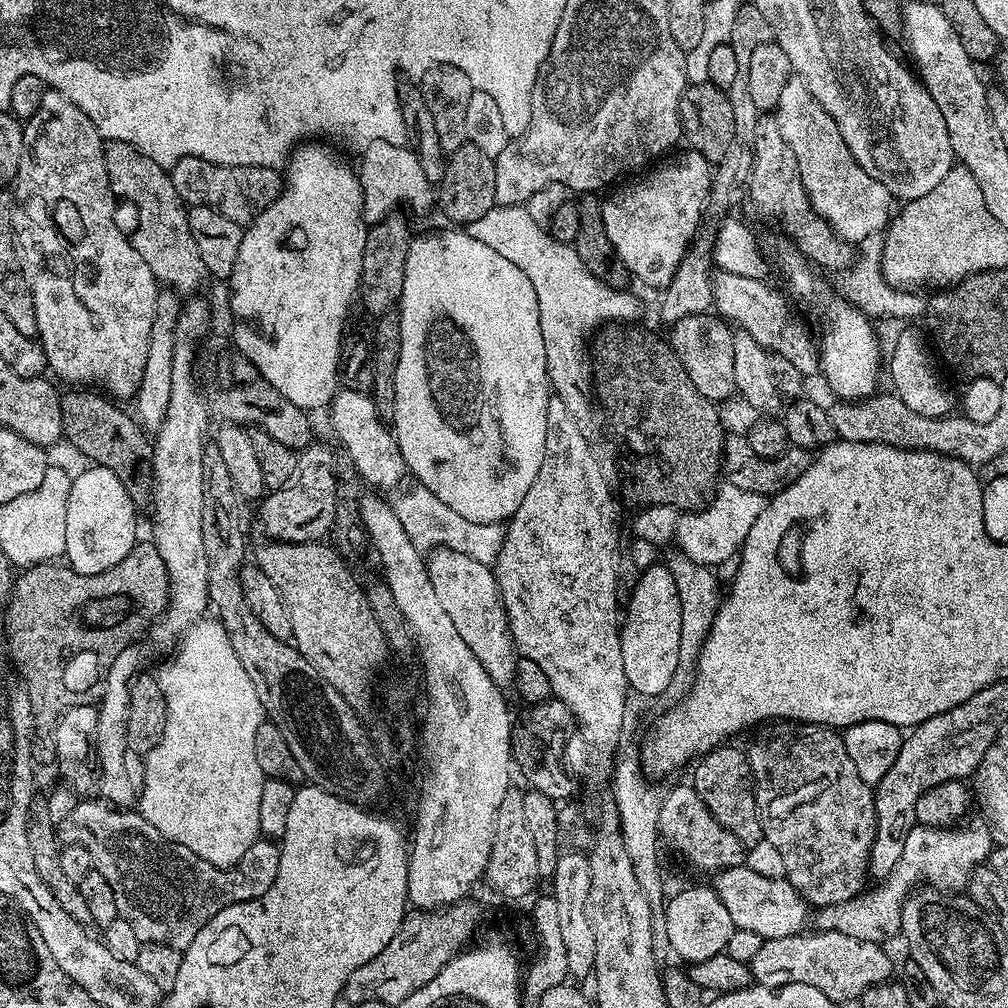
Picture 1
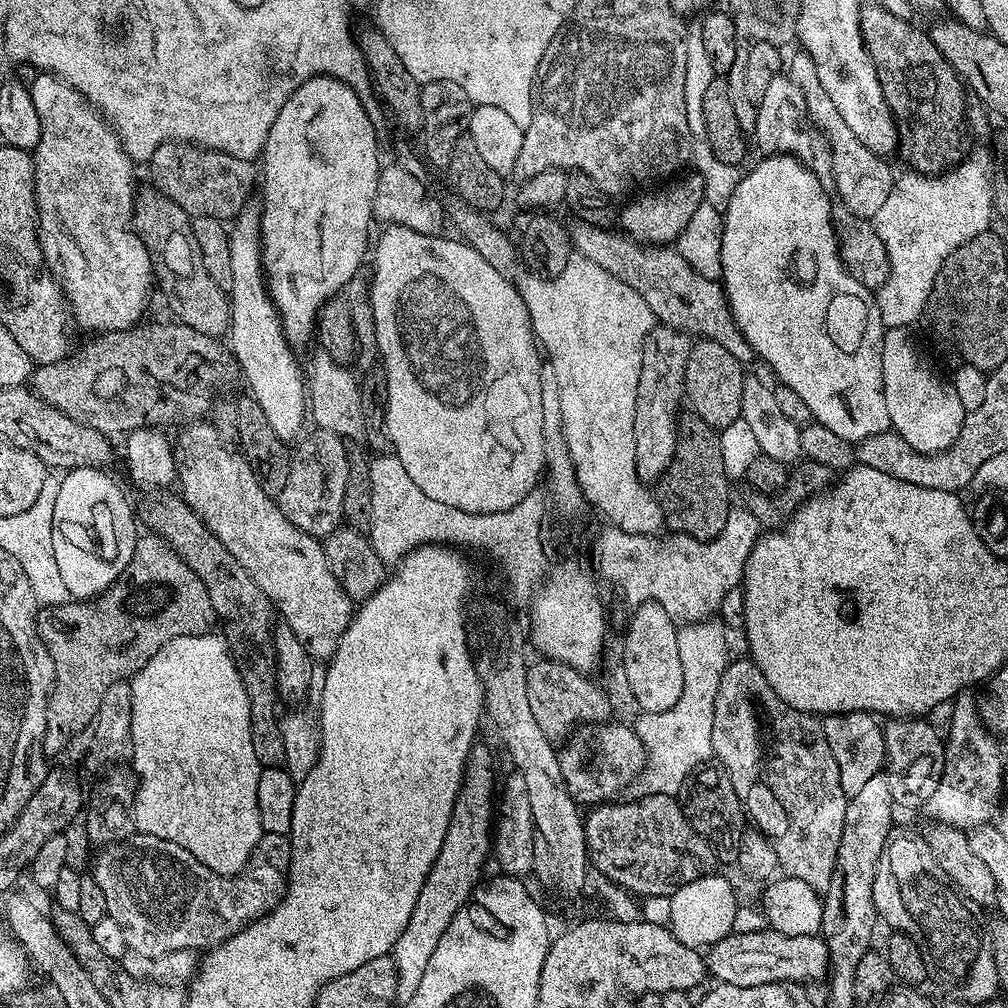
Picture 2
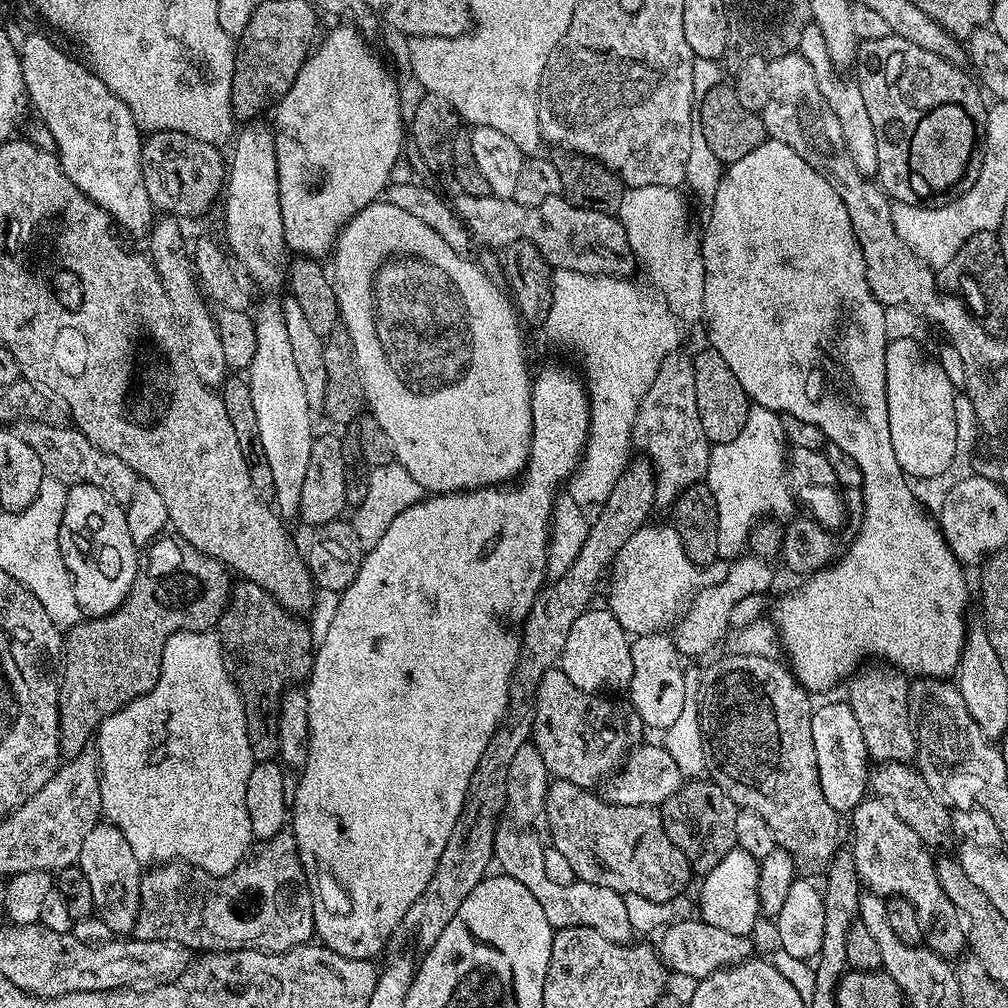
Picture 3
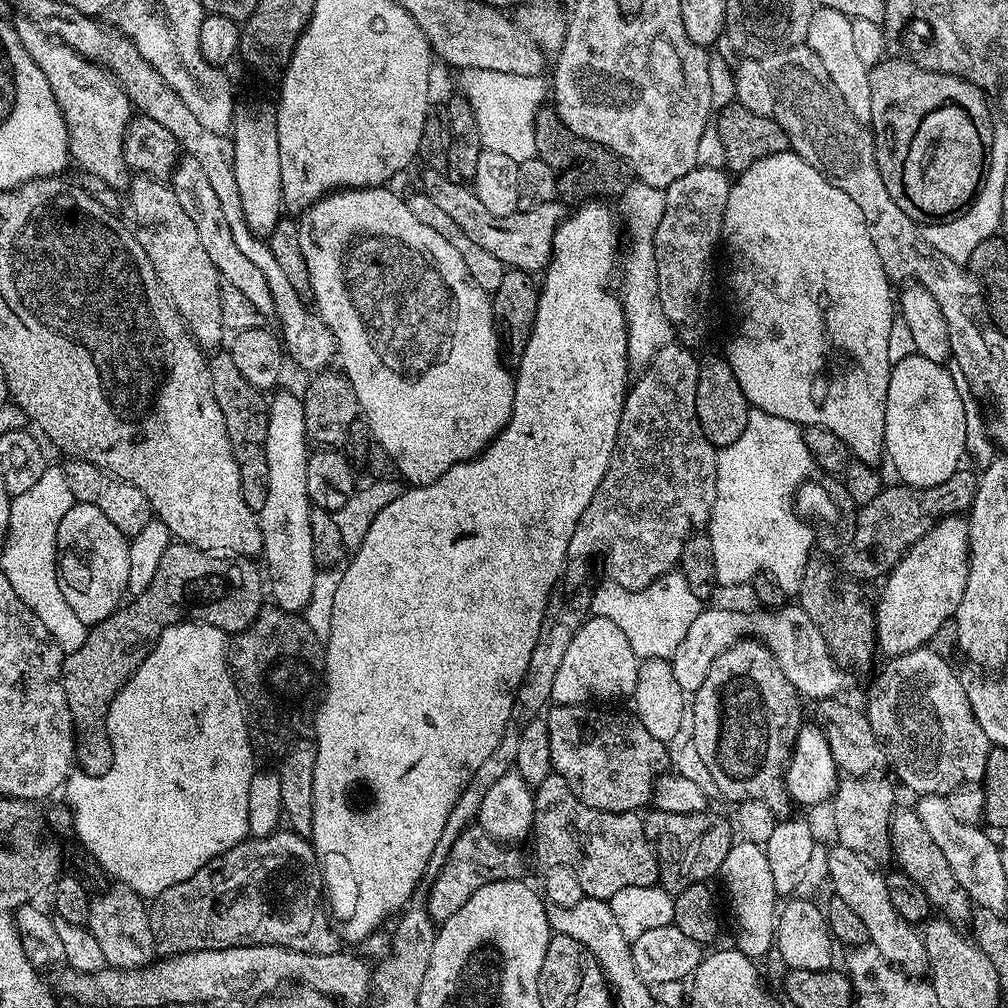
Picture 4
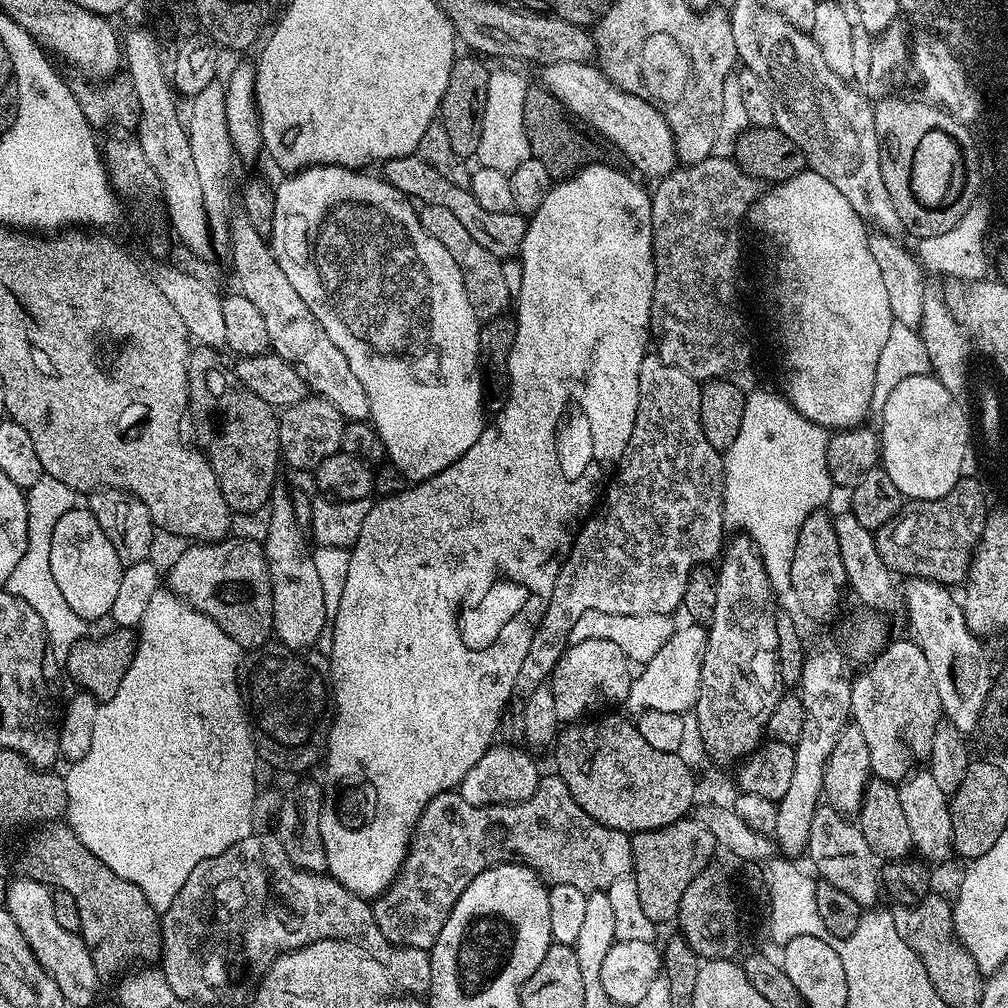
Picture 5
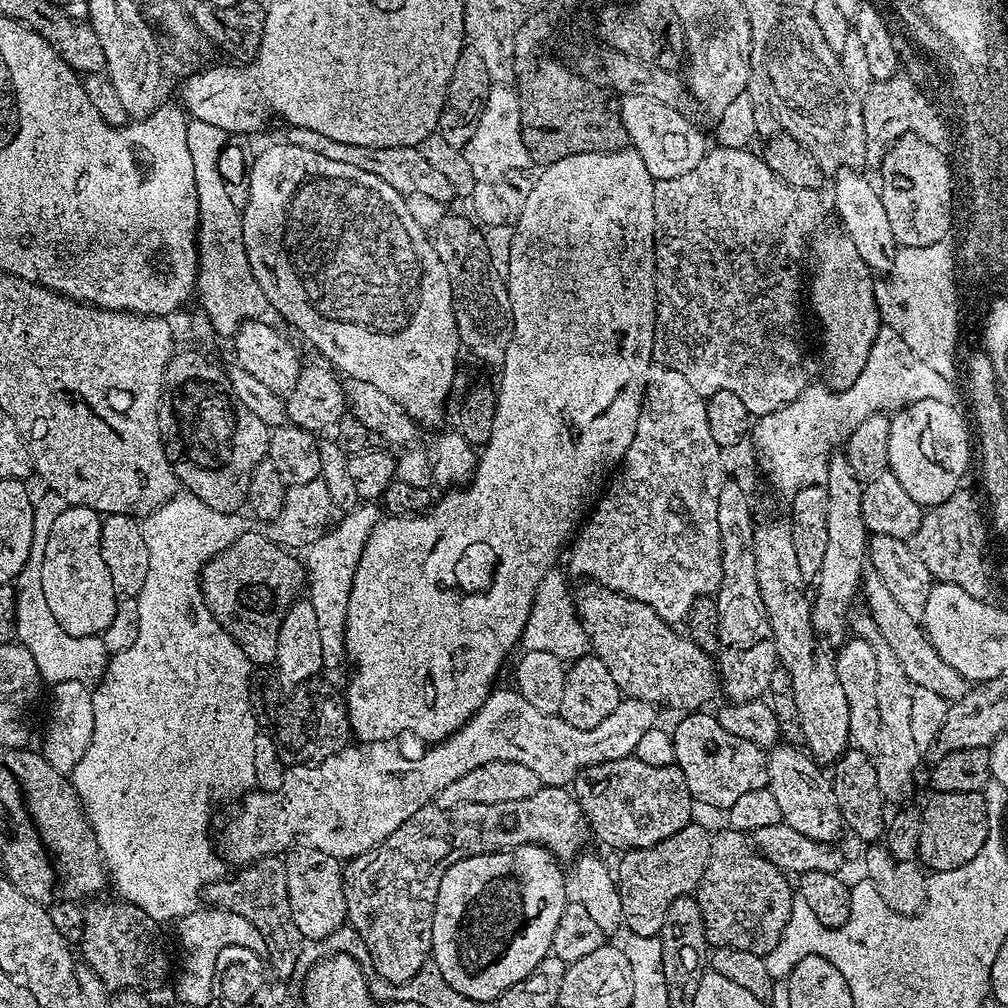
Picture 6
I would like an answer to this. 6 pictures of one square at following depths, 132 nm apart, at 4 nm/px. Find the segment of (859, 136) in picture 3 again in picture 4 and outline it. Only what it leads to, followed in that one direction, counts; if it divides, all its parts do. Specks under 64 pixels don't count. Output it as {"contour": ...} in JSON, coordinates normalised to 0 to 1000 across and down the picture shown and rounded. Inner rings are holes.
{"contour":[[[810,6],[804,17],[803,34],[800,47],[808,50],[812,58],[815,58],[815,65],[823,72],[823,81],[835,93],[835,101],[839,101],[839,109],[851,117],[851,121],[860,124],[864,120],[863,113],[863,69],[855,65],[855,61],[849,53],[845,40],[845,17],[835,14],[831,10],[823,10]]]}

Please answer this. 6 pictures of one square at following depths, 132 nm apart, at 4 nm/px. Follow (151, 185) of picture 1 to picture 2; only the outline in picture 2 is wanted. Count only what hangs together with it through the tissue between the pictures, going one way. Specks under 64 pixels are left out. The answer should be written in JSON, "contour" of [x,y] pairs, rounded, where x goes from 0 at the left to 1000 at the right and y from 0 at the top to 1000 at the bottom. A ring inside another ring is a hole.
{"contour":[[[153,185],[146,186],[140,186],[135,191],[132,221],[151,254],[153,278],[158,289],[159,286],[163,289],[163,298],[178,320],[188,323],[188,327],[196,327],[196,331],[221,334],[230,319],[228,294],[212,280],[212,276],[208,276],[208,272],[204,272],[204,264],[200,264],[200,248],[196,248],[192,236],[190,215],[177,204],[177,200],[169,200],[169,196]]]}

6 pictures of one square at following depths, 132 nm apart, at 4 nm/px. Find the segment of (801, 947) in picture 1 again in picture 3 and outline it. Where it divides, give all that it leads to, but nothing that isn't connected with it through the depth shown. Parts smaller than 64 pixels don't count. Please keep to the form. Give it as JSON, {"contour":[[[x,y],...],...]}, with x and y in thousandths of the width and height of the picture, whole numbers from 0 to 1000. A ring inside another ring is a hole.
{"contour":[[[696,912],[675,913],[663,917],[654,926],[653,943],[660,961],[688,967],[692,973],[717,960],[726,960],[747,947],[746,933],[741,929],[723,927],[713,919],[704,919]]]}

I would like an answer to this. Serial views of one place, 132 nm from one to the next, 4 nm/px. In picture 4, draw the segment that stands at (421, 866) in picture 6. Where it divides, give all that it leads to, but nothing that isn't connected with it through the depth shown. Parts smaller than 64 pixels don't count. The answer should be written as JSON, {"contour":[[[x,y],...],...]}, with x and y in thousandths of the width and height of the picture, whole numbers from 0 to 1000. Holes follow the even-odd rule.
{"contour":[[[554,769],[543,770],[537,778],[531,779],[530,815],[526,838],[532,844],[532,853],[540,857],[541,862],[562,860],[567,861],[577,875],[577,883],[584,893],[604,894],[613,883],[625,879],[645,880],[655,872],[655,856],[651,854],[651,844],[641,831],[639,814],[629,806],[598,806],[578,798],[567,787],[562,772]],[[475,819],[464,821],[450,835],[446,847],[440,852],[440,857],[432,866],[433,874],[429,877],[429,886],[425,889],[423,900],[430,914],[444,913],[462,895],[466,895],[466,887],[478,883],[478,879],[486,879],[486,875],[499,873],[515,873],[521,867],[520,853],[516,850],[517,842],[512,839],[501,839],[486,831],[486,827],[479,825]]]}

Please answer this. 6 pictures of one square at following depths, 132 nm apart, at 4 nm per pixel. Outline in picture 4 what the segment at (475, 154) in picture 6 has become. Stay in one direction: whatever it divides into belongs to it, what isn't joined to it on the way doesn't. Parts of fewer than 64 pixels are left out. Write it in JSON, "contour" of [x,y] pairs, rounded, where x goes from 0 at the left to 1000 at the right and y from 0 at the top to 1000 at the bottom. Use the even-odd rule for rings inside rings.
{"contour":[[[469,67],[459,68],[455,75],[455,90],[466,101],[470,117],[474,117],[477,144],[494,153],[502,153],[502,157],[510,157],[513,161],[533,158],[530,117],[542,99],[541,80],[535,75],[498,73]]]}

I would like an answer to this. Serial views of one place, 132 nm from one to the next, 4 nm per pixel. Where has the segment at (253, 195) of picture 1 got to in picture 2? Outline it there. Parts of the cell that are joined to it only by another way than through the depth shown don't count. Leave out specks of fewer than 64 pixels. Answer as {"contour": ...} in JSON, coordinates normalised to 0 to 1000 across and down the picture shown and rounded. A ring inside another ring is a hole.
{"contour":[[[163,139],[145,167],[151,170],[150,182],[169,200],[177,200],[187,213],[207,214],[226,220],[235,214],[247,201],[246,189],[256,183],[256,167],[249,159],[232,157],[211,147],[197,147],[184,139]]]}

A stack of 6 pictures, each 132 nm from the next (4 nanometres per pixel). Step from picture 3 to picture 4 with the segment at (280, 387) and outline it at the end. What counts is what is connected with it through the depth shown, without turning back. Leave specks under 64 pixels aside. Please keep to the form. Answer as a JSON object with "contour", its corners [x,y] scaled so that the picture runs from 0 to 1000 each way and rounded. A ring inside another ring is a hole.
{"contour":[[[275,388],[266,403],[264,429],[264,466],[266,489],[264,502],[256,510],[260,526],[260,555],[266,559],[264,571],[268,576],[268,591],[273,602],[287,609],[301,608],[310,592],[315,561],[312,552],[312,534],[309,528],[309,508],[312,503],[306,494],[304,470],[308,438],[304,431],[302,399],[297,392]]]}

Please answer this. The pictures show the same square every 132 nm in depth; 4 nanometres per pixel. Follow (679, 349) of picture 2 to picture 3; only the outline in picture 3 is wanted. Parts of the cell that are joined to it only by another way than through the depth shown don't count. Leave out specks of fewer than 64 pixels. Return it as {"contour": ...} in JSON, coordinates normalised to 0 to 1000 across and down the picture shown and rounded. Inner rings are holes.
{"contour":[[[642,454],[628,455],[614,478],[605,486],[605,494],[594,501],[595,508],[584,519],[583,533],[577,538],[577,546],[573,546],[573,554],[565,562],[562,569],[551,572],[541,578],[532,588],[530,601],[526,601],[526,609],[520,618],[520,628],[516,631],[516,648],[510,669],[506,673],[504,686],[504,703],[496,723],[486,732],[482,744],[478,744],[478,752],[474,752],[474,761],[466,772],[466,780],[462,784],[462,796],[458,796],[458,808],[454,808],[454,815],[450,815],[450,823],[446,823],[446,832],[442,834],[442,843],[438,843],[438,851],[435,851],[435,859],[431,859],[431,868],[427,871],[423,883],[403,903],[400,924],[413,925],[413,933],[418,941],[428,940],[429,936],[442,923],[446,911],[454,907],[454,899],[485,868],[490,857],[490,827],[502,806],[502,771],[506,765],[506,756],[510,747],[525,737],[532,707],[532,686],[538,673],[547,663],[556,658],[558,645],[562,645],[562,629],[565,629],[565,621],[578,607],[582,607],[588,598],[587,590],[591,582],[600,574],[607,563],[607,557],[620,541],[621,536],[635,523],[644,519],[643,511],[649,508],[651,499],[651,469],[646,456]]]}

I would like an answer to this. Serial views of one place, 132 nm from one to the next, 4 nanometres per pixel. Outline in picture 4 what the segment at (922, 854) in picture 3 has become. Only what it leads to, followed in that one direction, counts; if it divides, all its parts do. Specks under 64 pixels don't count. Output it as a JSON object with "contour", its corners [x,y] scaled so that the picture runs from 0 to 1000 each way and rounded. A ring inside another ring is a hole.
{"contour":[[[862,768],[834,773],[823,795],[827,800],[832,840],[858,845],[864,853],[877,855],[883,849],[883,815],[890,795],[889,786],[885,783],[886,775],[872,774],[871,771]]]}

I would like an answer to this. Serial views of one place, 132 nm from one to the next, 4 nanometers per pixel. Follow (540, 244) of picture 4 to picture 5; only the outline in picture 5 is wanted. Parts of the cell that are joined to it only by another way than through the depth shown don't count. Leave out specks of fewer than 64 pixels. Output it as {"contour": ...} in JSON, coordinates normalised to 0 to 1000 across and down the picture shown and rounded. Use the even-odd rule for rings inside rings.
{"contour":[[[416,153],[387,157],[380,160],[380,167],[379,177],[383,182],[394,187],[406,198],[416,200],[418,203],[442,204],[442,208],[446,208],[446,212],[451,212],[454,220],[458,220],[458,225],[466,231],[466,236],[470,236],[474,244],[486,248],[486,252],[503,256],[503,254],[511,255],[515,251],[516,241],[524,227],[521,215],[517,211],[511,208],[507,210],[478,208],[468,189],[458,185],[450,185],[450,181],[446,181],[444,176],[431,169],[431,165],[424,163]]]}

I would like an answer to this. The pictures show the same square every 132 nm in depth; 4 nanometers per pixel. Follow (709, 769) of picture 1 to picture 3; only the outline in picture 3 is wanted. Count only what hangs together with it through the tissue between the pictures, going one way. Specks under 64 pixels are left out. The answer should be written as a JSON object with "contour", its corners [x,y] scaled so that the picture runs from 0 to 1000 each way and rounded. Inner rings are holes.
{"contour":[[[687,772],[676,778],[673,785],[665,788],[661,796],[654,799],[657,819],[661,823],[661,831],[677,847],[681,847],[683,858],[687,860],[688,866],[697,867],[708,863],[720,847],[730,840],[728,831],[728,812],[732,800],[705,772]]]}

